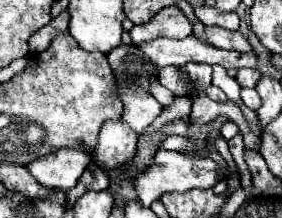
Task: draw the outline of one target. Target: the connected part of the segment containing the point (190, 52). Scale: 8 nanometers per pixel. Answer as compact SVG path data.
M193 34L183 40L173 38L155 38L153 42L143 42L139 50L155 64L155 66L185 66L187 62L203 62L203 64L221 64L223 68L257 68L255 54L229 52L221 48L207 46L199 42Z

